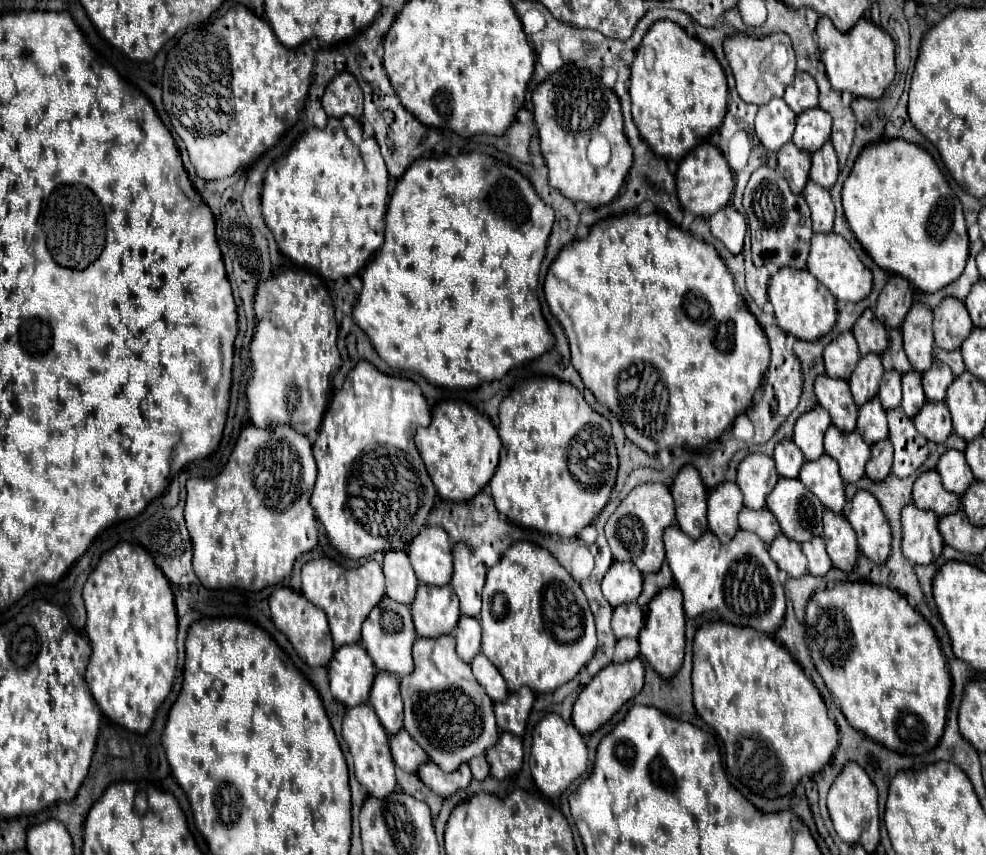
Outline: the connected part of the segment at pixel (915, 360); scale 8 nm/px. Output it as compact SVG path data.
M913 304L905 324L901 326L905 354L913 364L913 370L925 372L933 364L933 312L925 304Z

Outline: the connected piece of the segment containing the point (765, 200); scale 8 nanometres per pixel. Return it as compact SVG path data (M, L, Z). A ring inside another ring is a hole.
M761 166L751 174L745 186L743 208L751 232L753 264L767 266L771 274L775 274L783 266L803 270L807 264L809 242L813 236L809 206L805 198L801 194L793 194L789 190L789 184L785 184L785 178L781 178L777 170Z

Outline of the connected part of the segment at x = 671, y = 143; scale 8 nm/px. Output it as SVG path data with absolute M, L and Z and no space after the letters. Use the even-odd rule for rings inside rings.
M671 20L655 22L645 34L629 80L633 122L655 156L681 160L685 152L707 142L727 112L727 78L715 54Z

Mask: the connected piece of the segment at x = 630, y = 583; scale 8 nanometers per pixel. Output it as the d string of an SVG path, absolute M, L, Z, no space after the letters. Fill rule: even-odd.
M613 562L601 584L603 596L615 608L619 604L635 602L641 594L643 576L631 562Z

